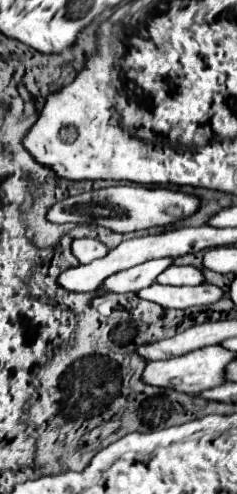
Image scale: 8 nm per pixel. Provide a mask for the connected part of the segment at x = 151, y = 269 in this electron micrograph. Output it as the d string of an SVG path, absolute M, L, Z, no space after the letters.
M159 258L159 260L149 260L145 264L133 266L133 268L123 270L123 272L117 272L117 274L105 278L105 282L101 284L103 292L127 294L127 292L137 292L141 288L147 288L171 264L173 264L171 258Z

